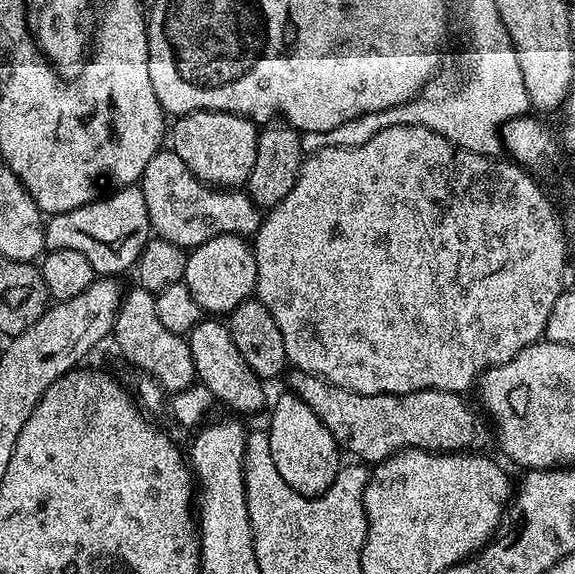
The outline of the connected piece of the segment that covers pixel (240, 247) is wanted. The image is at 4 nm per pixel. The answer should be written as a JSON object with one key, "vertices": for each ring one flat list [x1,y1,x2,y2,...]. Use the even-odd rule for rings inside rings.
{"vertices":[[219,235,188,251,186,273,182,282,194,293,201,312,224,317,244,299,253,298,256,290,256,252,247,238]]}

